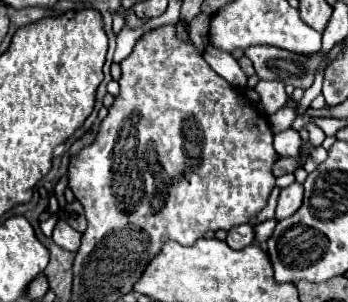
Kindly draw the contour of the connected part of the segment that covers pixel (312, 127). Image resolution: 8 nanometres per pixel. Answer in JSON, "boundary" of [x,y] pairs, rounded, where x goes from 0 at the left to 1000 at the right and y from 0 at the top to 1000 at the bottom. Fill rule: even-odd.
{"boundary":[[[885,401],[885,407],[874,414],[874,427],[879,427],[879,434],[885,434],[885,447],[891,447],[891,474],[897,474],[897,480],[908,480],[908,487],[937,460],[931,434],[925,434],[902,401]]]}

